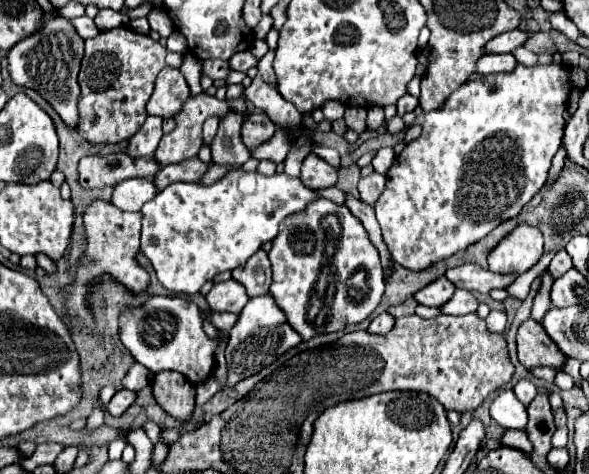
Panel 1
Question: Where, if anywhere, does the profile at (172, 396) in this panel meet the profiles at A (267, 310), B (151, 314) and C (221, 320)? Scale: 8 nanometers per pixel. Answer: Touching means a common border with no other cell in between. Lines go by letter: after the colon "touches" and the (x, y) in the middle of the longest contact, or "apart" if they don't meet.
A: touches (194, 394)
B: touches (177, 372)
C: apart

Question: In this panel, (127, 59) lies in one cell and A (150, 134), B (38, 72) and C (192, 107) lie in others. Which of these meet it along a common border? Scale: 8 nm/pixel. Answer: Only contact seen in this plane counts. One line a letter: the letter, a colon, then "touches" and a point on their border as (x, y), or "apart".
A: touches (139, 129)
B: touches (79, 86)
C: apart

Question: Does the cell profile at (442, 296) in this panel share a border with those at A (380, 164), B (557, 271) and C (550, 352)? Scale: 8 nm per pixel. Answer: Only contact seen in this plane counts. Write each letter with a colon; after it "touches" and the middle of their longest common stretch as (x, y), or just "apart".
A: apart
B: apart
C: apart

